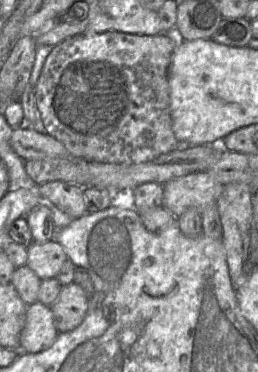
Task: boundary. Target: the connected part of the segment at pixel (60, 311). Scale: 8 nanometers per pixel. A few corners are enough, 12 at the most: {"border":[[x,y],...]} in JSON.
{"border":[[80,285],[62,286],[49,306],[59,333],[77,328],[89,301]]}

